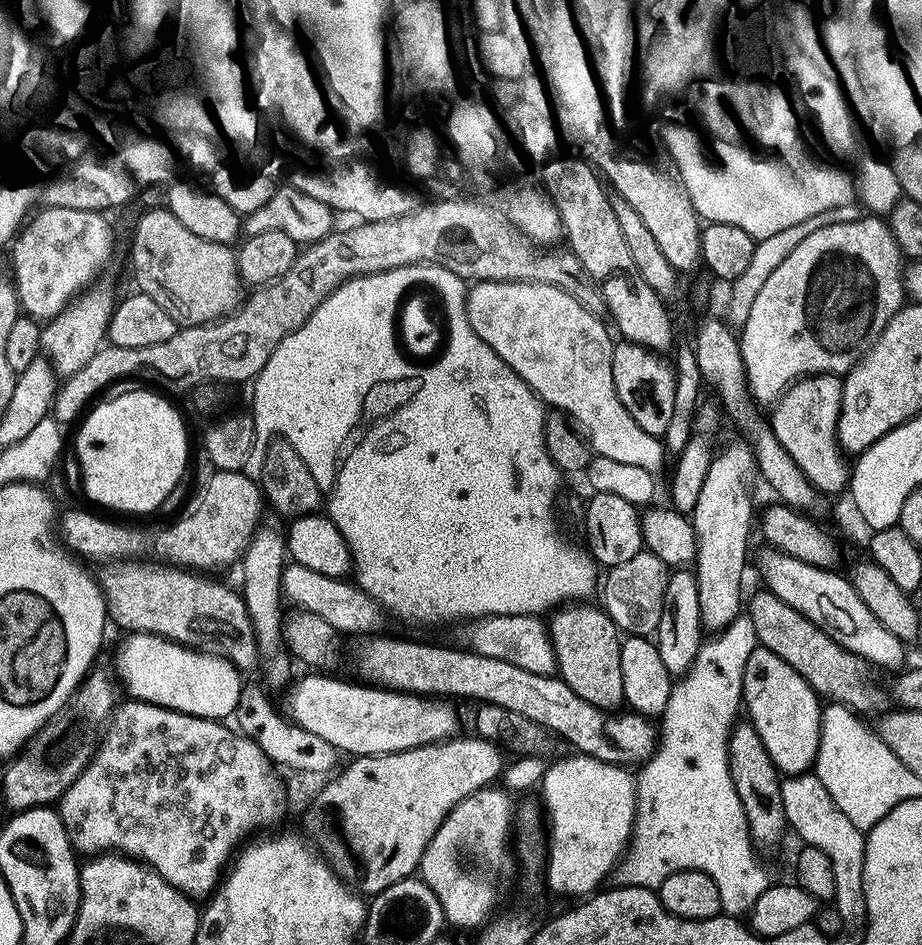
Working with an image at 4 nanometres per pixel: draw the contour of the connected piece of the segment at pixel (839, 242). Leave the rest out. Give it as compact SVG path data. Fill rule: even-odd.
M868 214L858 222L838 222L814 230L782 258L778 270L766 278L750 314L738 332L748 390L757 405L771 405L796 380L804 376L843 377L868 351L870 341L892 315L900 311L906 297L902 291L902 257L887 223Z

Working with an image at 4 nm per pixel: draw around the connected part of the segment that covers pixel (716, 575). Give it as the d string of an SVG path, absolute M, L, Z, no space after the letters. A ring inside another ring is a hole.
M747 443L728 444L717 451L702 484L697 505L690 519L692 533L696 535L694 573L700 603L701 626L709 633L721 632L731 620L742 612L740 583L744 580L744 563L749 563L748 535L754 532L754 512L748 487L756 469L753 451Z

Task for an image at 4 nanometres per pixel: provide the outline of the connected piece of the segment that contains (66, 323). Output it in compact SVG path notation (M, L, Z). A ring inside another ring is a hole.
M89 286L75 298L68 301L56 316L47 321L40 330L40 351L43 359L49 360L57 377L67 378L73 376L99 348L105 347L108 334L108 323L118 303L108 288Z

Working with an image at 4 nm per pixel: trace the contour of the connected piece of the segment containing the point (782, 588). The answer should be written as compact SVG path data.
M771 546L761 547L761 552L754 556L756 568L764 579L763 587L773 592L786 606L798 610L816 628L820 628L838 646L842 646L850 654L862 658L864 663L876 668L894 668L900 670L905 667L905 641L899 640L874 614L870 614L870 606L858 598L851 579L847 575L839 576L839 571L810 566L790 554L780 552Z

